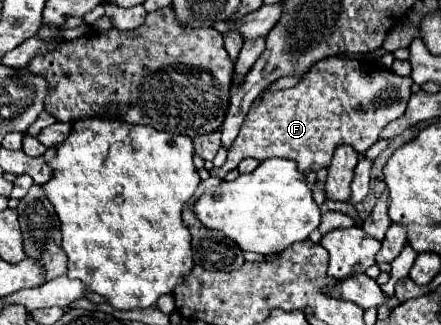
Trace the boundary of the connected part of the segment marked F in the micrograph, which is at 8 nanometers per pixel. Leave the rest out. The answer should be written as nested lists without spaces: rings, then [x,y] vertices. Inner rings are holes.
[[[328,57],[320,63],[314,63],[310,71],[302,77],[302,81],[292,89],[282,91],[268,91],[262,101],[256,99],[250,113],[246,115],[238,137],[234,139],[232,147],[228,149],[228,159],[222,167],[214,169],[214,175],[224,179],[230,169],[236,169],[238,163],[246,157],[256,161],[266,161],[270,157],[294,159],[300,167],[300,173],[316,171],[320,167],[328,167],[336,147],[352,145],[360,155],[364,155],[380,137],[380,131],[394,119],[402,117],[408,107],[408,99],[412,95],[412,79],[400,77],[394,71],[376,67],[372,61],[350,59],[350,57]]]

